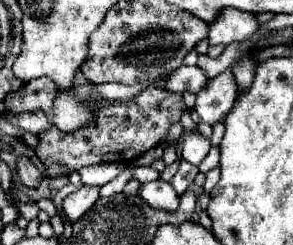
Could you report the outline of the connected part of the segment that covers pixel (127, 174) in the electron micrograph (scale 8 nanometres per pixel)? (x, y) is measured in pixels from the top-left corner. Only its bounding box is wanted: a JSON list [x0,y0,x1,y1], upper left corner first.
[101,168,133,196]

